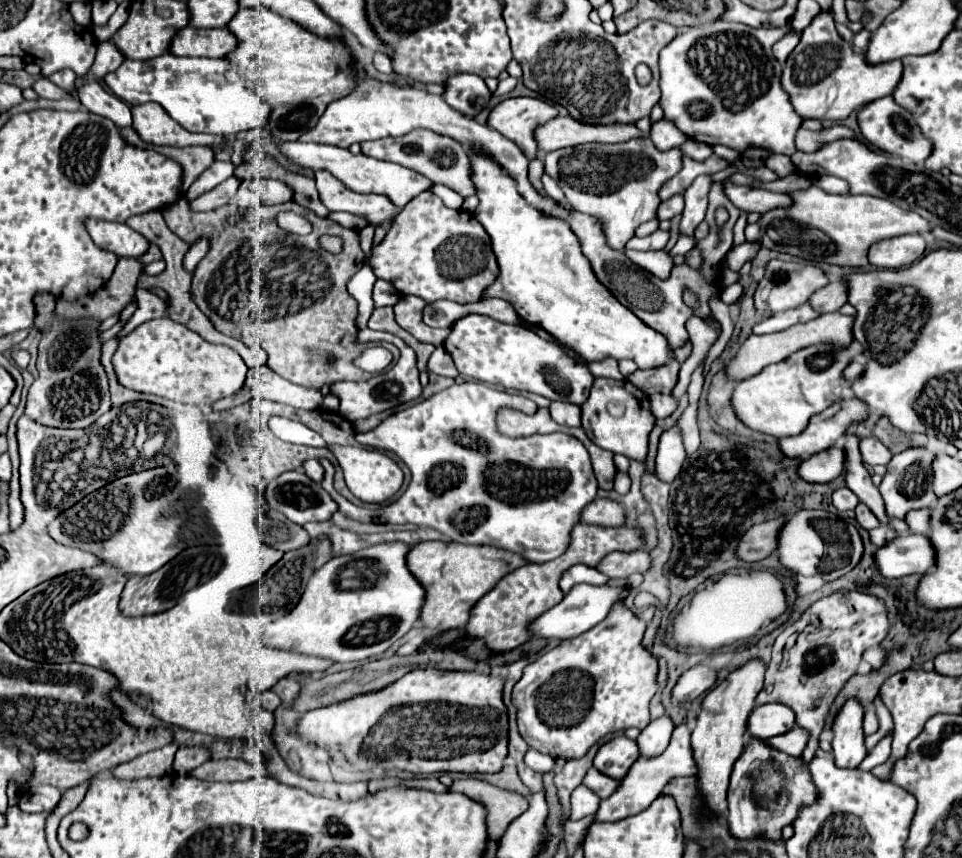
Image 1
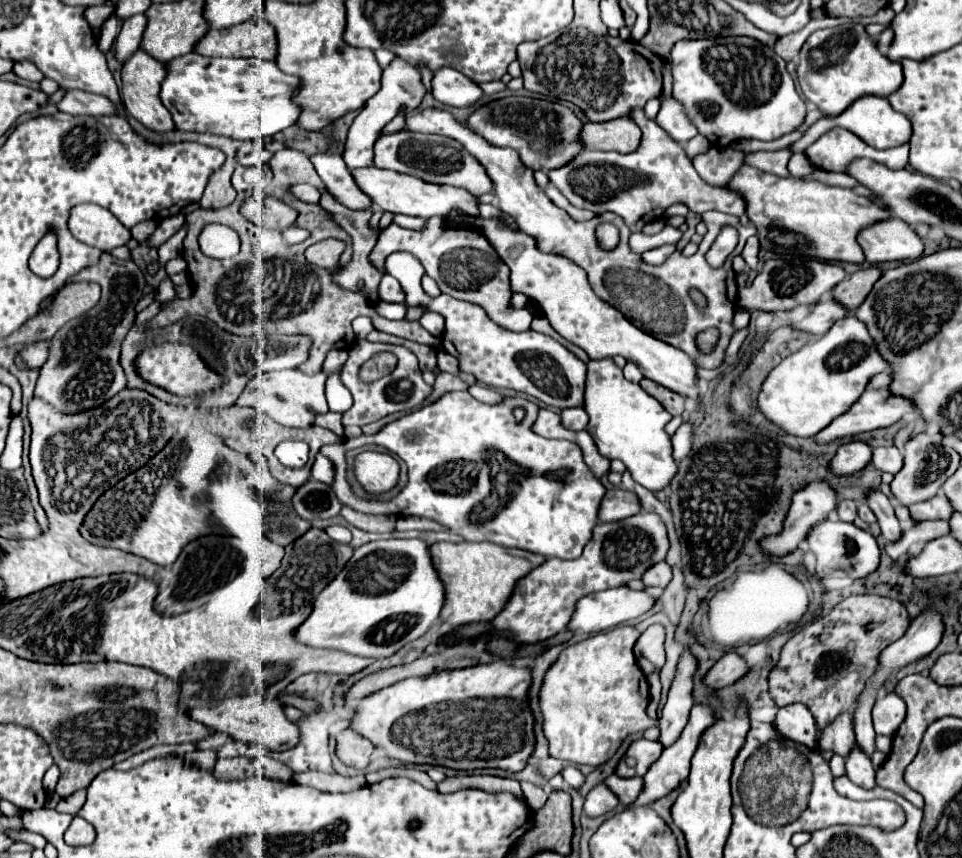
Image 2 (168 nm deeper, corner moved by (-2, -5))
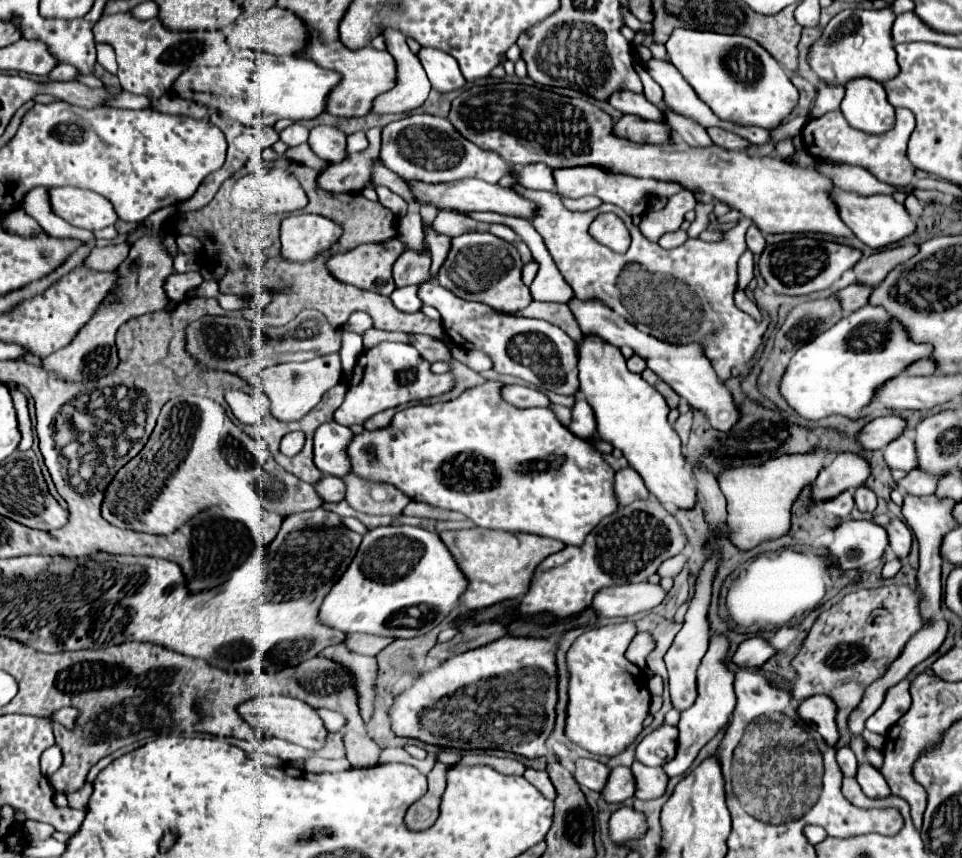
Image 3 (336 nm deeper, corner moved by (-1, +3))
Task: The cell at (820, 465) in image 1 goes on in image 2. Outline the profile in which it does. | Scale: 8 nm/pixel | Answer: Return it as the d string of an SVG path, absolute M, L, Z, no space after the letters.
M859 440L845 442L839 446L837 454L831 458L829 470L835 476L849 476L865 468L871 460L871 454L873 454L873 448L867 446L865 442L859 442Z

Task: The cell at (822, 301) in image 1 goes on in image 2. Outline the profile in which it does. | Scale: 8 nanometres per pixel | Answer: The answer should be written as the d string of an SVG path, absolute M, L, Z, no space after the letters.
M869 266L865 270L859 270L859 272L847 276L845 280L841 280L841 284L837 284L831 290L833 300L837 300L841 306L845 306L845 308L849 308L849 312L853 312L867 298L867 294L871 292L871 288L879 280L879 276L881 276L881 270L875 266Z

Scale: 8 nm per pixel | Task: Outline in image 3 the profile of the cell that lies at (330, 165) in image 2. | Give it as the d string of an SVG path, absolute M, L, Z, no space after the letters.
M316 126L310 130L310 148L330 164L346 158L346 134L334 126Z

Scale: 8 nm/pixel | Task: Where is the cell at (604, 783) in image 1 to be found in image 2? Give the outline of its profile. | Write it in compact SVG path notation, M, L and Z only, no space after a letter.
M615 774L607 776L603 780L603 784L607 788L611 788L611 792L619 798L619 804L621 806L629 806L635 802L637 794L641 792L641 786L643 786L643 780L637 776L637 778L619 778Z

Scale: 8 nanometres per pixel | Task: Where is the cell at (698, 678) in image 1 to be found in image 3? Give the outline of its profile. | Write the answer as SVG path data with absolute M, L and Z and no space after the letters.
M754 636L754 638L748 638L744 640L736 654L734 654L734 662L740 664L740 666L752 666L752 668L758 668L762 666L764 662L768 662L772 656L776 656L778 650L766 640L766 638L760 638L760 636Z

